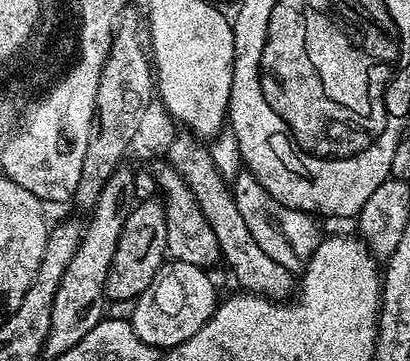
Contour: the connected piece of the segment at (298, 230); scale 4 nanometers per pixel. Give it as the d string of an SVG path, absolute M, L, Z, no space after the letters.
M245 168L232 180L231 190L252 240L263 249L264 254L291 272L301 271L322 239L321 232L318 232L317 219L302 210L281 204L280 200L268 193L254 174Z

